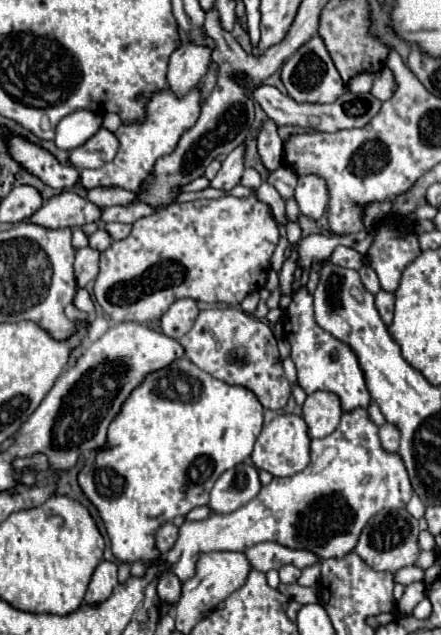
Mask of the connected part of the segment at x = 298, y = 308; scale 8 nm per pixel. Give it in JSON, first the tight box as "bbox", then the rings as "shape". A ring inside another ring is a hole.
{"bbox":[283,289,371,411],"shape":[[[299,289],[293,295],[291,305],[287,311],[283,311],[283,327],[287,341],[291,343],[291,359],[297,367],[297,377],[299,385],[303,391],[309,395],[311,389],[323,389],[323,391],[333,391],[341,399],[343,411],[355,409],[355,407],[367,407],[371,401],[371,395],[367,391],[363,371],[359,367],[359,361],[355,353],[351,351],[349,345],[337,341],[331,333],[323,331],[315,319],[313,319],[313,305],[311,305],[311,295],[307,289]]]}

